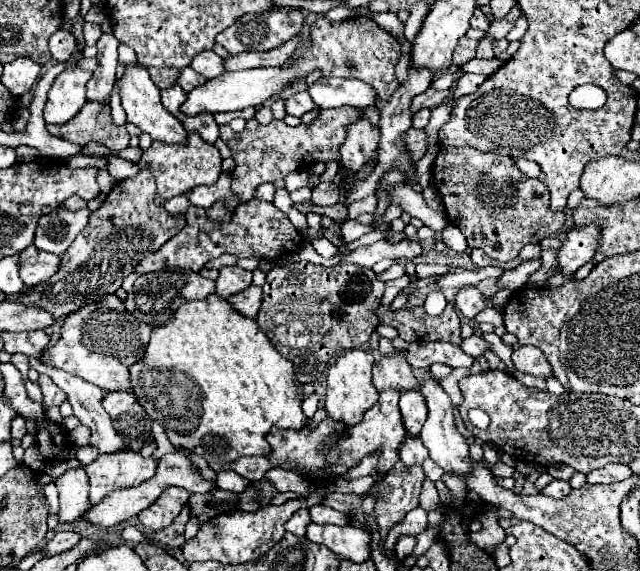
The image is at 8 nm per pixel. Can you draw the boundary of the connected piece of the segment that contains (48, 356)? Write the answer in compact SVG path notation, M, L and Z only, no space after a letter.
M105 295L97 299L97 303L89 303L65 319L61 339L55 343L55 347L43 351L41 361L81 377L107 393L125 391L129 389L131 381L129 365L143 359L149 335L151 327L127 313L117 295Z

